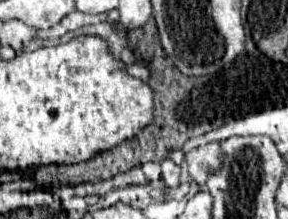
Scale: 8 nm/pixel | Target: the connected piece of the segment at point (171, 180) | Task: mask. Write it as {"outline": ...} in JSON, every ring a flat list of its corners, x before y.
{"outline":[[165,159,161,161,161,169,163,169,163,181,167,187,179,187,179,167,171,161,171,159]]}

